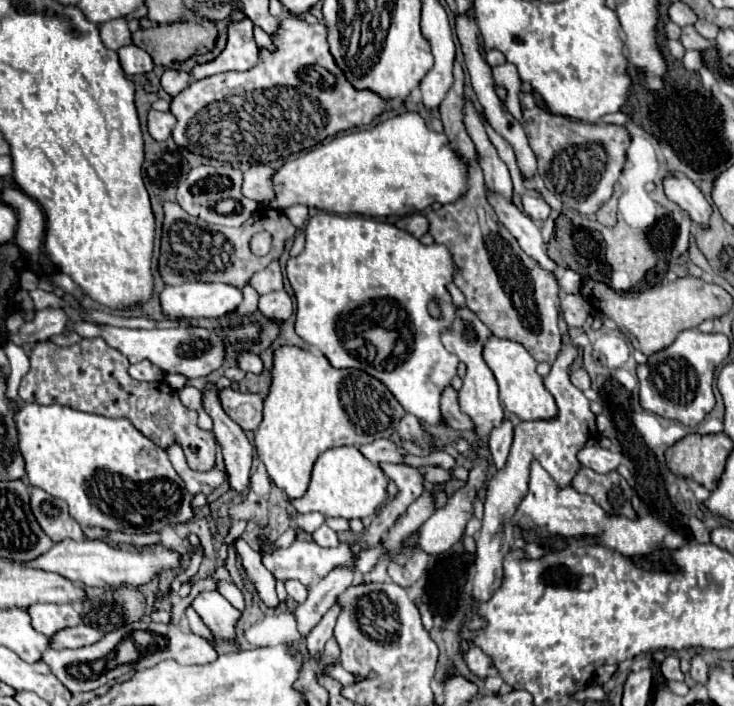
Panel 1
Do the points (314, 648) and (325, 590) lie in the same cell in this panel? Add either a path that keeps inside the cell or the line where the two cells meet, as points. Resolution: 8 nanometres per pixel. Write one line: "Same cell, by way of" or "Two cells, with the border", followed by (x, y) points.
Two cells, with the border (307, 637), (309, 632), (317, 625), (317, 622), (325, 615), (325, 612), (337, 601)

